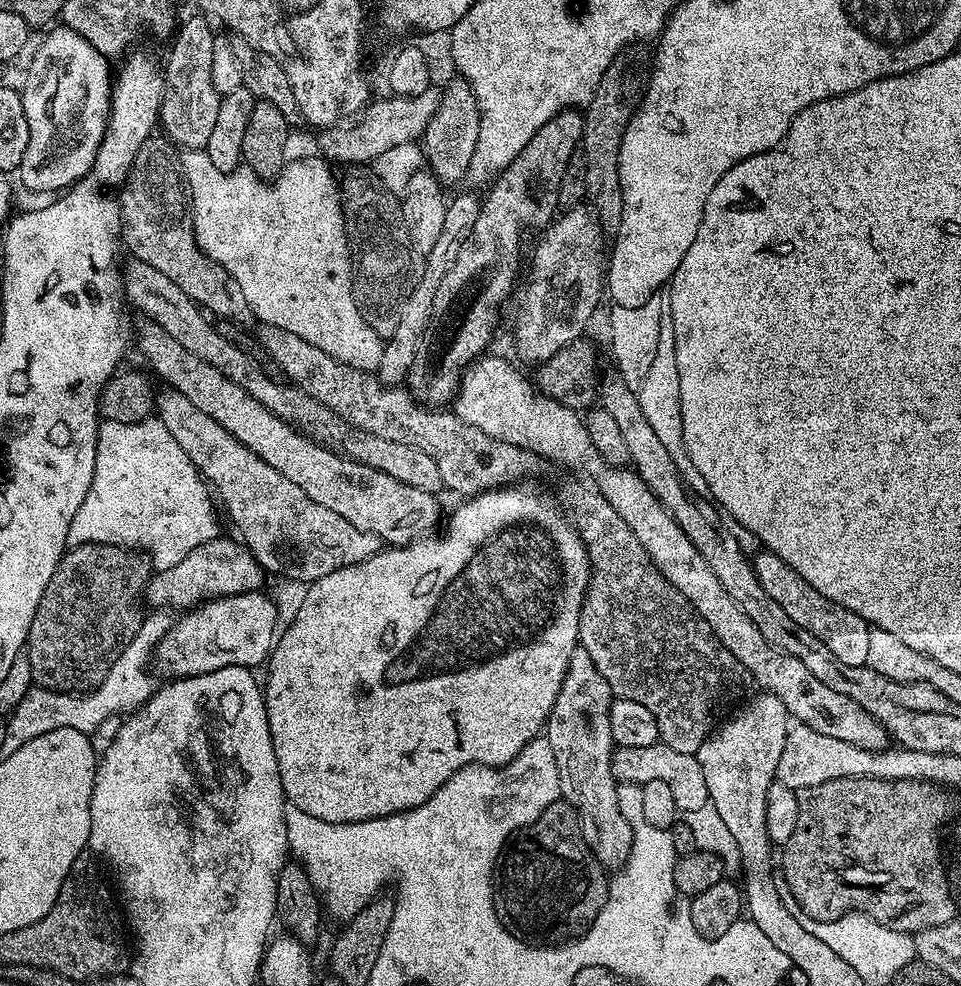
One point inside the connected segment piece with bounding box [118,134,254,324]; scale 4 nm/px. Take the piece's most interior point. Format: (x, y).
(157, 229)

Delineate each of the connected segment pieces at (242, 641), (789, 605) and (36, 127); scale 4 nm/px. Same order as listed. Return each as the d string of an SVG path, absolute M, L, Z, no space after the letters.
M257 590L255 592L236 592L233 596L218 596L209 599L203 606L196 606L193 612L188 613L182 620L177 619L169 628L162 639L156 644L156 651L154 653L154 664L161 668L162 671L168 675L168 678L179 678L182 676L197 676L198 674L206 674L210 670L222 670L226 666L242 666L243 668L255 669L256 664L263 665L268 657L272 655L272 646L278 639L278 627L276 628L276 604L268 596L263 596L263 591Z
M760 550L760 553L754 556L754 567L762 590L766 590L766 594L770 594L770 598L774 598L774 602L778 602L782 610L786 610L786 614L790 614L790 618L798 622L798 626L810 630L814 638L826 642L826 647L841 662L846 662L846 666L866 665L870 625L858 614L854 614L854 610L846 610L846 606L838 606L838 602L818 594L818 590L814 590L814 586L810 586L810 582L806 582L806 578L802 578L798 570L782 562L782 558L778 558L773 552Z
M63 26L56 27L43 37L40 49L30 64L29 74L22 83L24 109L32 140L26 146L26 154L22 154L18 175L30 191L52 192L48 194L71 188L90 170L108 125L108 115L112 113L114 83L114 72L108 69L109 57L105 53L98 51L82 34Z

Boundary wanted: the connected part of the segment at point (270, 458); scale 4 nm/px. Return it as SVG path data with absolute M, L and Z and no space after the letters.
M154 322L145 325L141 332L139 329L138 340L140 336L140 352L148 359L147 367L157 377L160 375L171 391L186 394L202 414L210 414L210 418L238 438L242 446L274 466L274 470L286 474L294 486L299 486L306 493L306 498L314 498L318 506L326 506L326 510L342 514L350 526L358 526L358 530L374 534L388 546L411 544L413 540L431 533L436 523L441 523L440 504L433 493L406 486L406 482L398 482L398 478L390 478L390 474L382 474L370 466L359 464L357 460L349 460L339 451L305 436L281 416L266 410L266 406L242 390L242 386L214 370L210 362L202 362L198 354L190 354L190 350L186 350L182 342L170 338L162 326Z

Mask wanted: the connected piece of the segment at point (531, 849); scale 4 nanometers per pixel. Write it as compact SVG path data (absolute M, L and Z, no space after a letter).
M561 798L533 824L509 836L494 880L496 913L520 939L537 946L556 946L579 937L595 920L608 898L609 877L580 829L578 814Z

